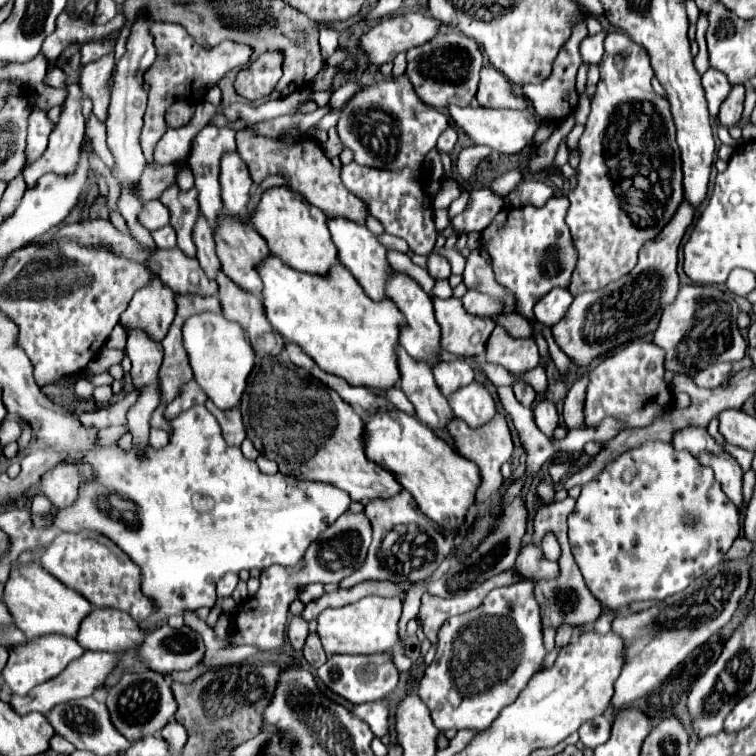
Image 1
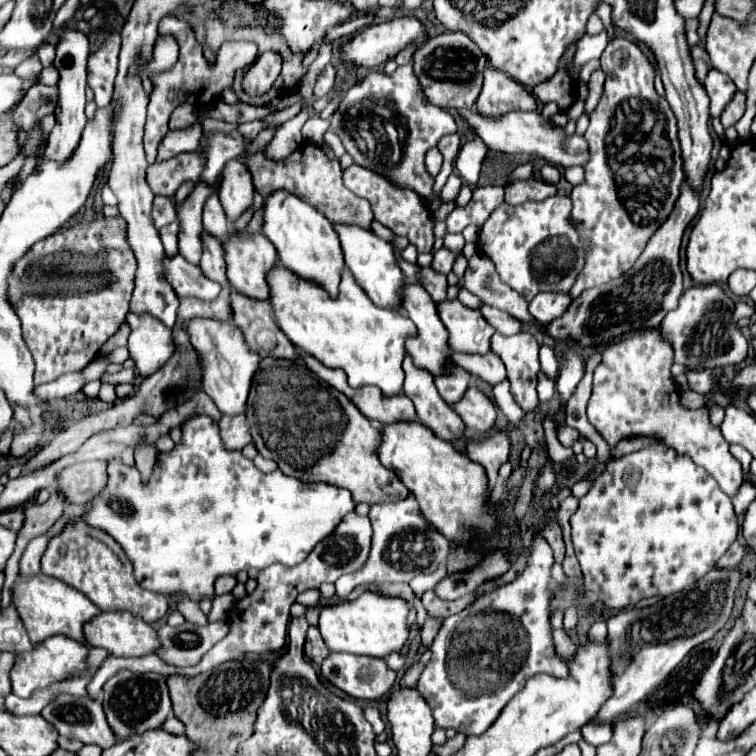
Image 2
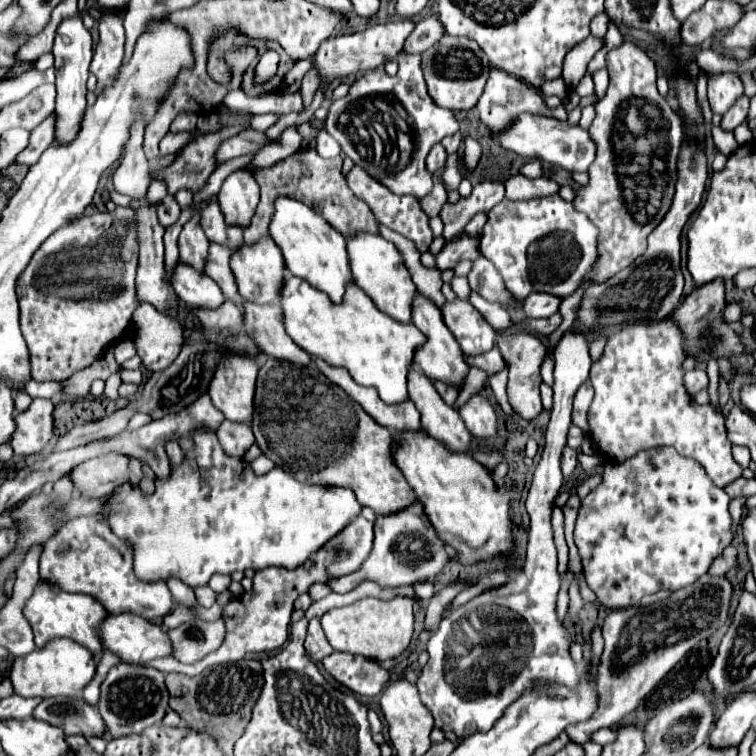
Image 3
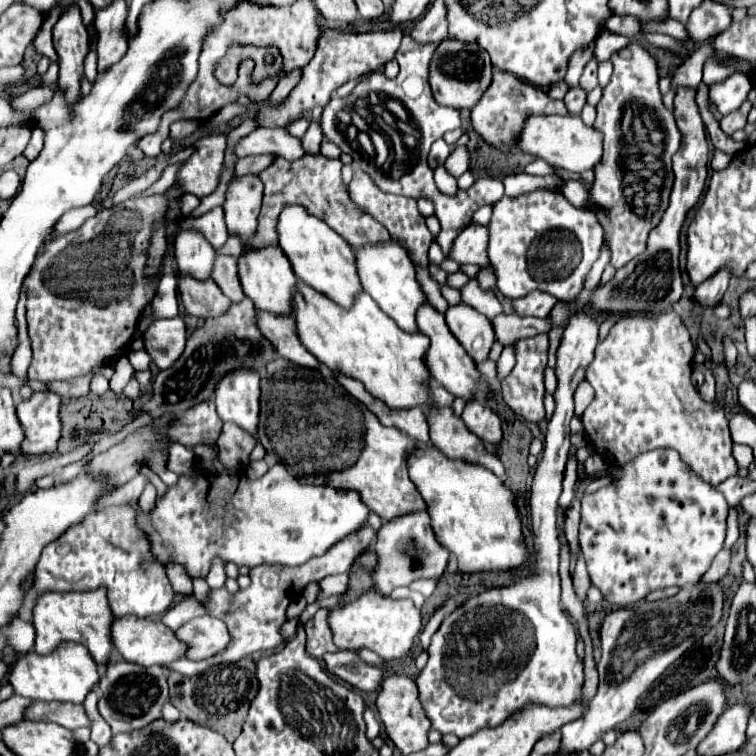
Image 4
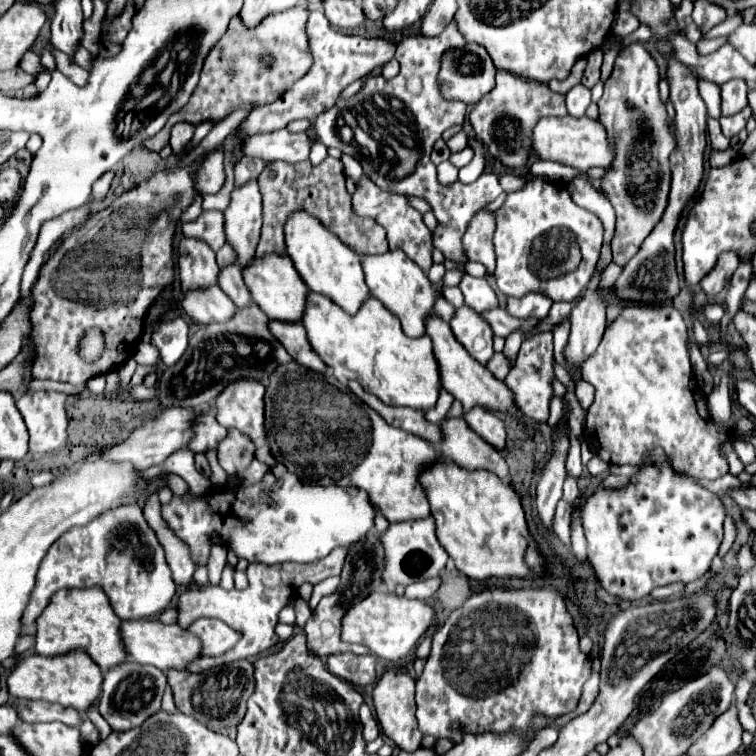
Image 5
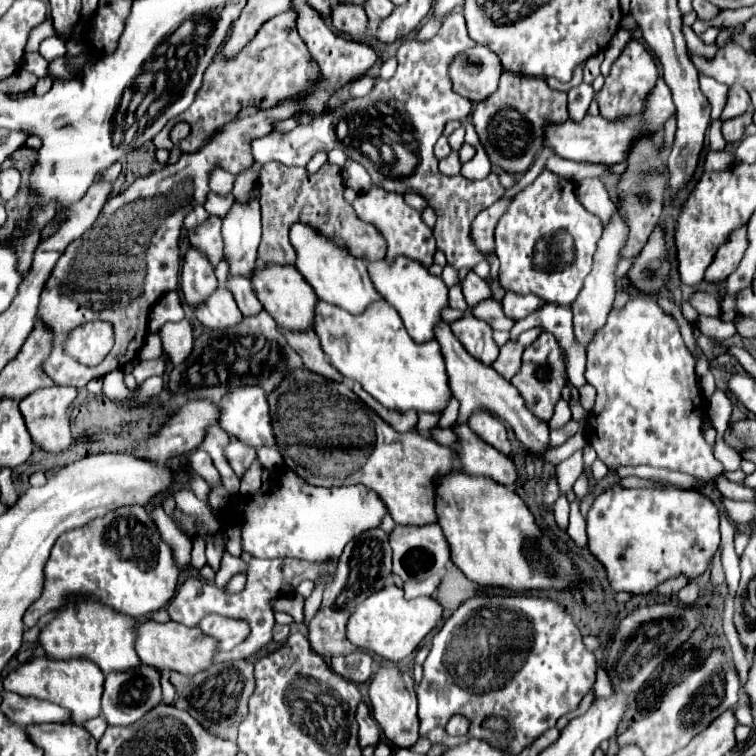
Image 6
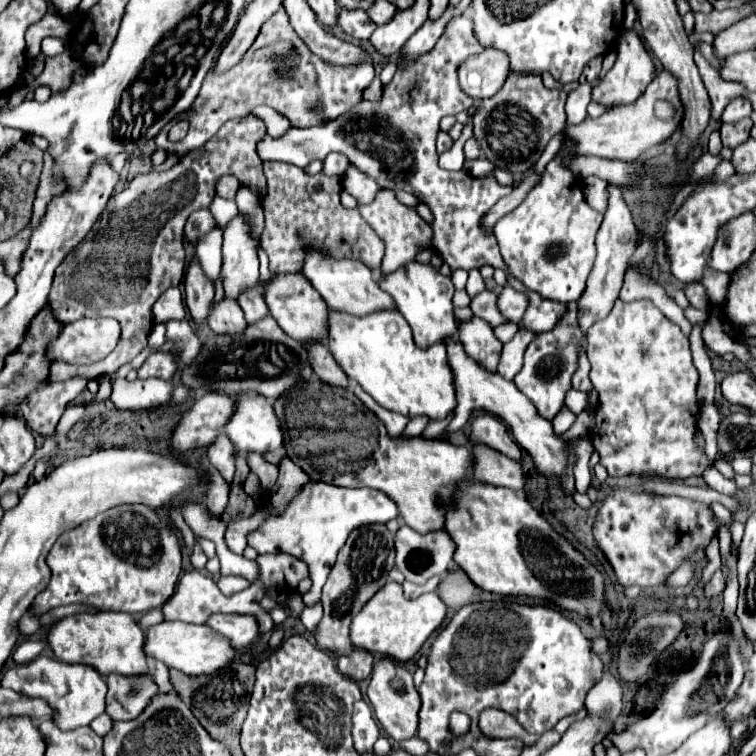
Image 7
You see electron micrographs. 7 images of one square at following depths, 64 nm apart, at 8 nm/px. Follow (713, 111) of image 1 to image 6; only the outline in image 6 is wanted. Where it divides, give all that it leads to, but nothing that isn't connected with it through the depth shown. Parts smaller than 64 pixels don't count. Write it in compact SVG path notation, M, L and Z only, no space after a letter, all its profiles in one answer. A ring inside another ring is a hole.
M730 86L728 90L728 102L724 106L720 120L730 120L740 114L744 114L750 108L750 96L742 86Z

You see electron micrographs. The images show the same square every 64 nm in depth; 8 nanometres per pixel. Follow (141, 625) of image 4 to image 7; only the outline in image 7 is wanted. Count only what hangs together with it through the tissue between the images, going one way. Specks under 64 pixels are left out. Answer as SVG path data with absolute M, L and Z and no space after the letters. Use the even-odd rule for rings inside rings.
M162 622L162 624L146 628L144 654L148 658L160 660L168 668L176 668L188 676L212 674L238 660L238 654L234 652L234 648L230 648L228 640L222 638L218 632L214 632L208 626L184 624L184 622Z

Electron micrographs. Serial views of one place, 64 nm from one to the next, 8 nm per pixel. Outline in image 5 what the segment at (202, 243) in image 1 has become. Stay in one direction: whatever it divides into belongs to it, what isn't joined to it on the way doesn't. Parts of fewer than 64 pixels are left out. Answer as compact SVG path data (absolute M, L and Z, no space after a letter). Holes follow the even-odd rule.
M232 262L232 264L228 264L228 266L224 266L220 270L220 274L218 274L218 286L230 296L230 300L238 308L244 308L250 302L250 292L244 286L242 270L240 270L240 266L236 266L236 262Z

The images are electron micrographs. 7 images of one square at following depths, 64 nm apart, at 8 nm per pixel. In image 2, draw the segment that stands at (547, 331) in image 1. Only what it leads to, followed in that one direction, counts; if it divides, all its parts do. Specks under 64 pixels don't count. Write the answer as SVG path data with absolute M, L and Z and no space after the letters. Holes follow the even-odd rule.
M476 252L472 258L468 258L468 268L462 276L462 286L470 290L472 294L480 296L484 304L496 306L522 322L526 318L528 324L534 324L536 328L546 332L543 325L528 314L526 300L516 290L512 290L508 284L500 280L492 260L484 252Z

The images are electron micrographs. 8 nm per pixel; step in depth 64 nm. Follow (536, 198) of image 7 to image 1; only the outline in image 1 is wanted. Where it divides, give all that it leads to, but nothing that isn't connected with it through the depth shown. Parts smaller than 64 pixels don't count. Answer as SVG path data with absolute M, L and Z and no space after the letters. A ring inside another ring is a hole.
M554 194L542 208L524 206L500 210L482 232L480 242L492 260L496 282L514 296L516 312L526 320L534 320L532 310L544 294L556 286L568 286L576 266L576 250L564 222L566 210L568 198L564 194Z

